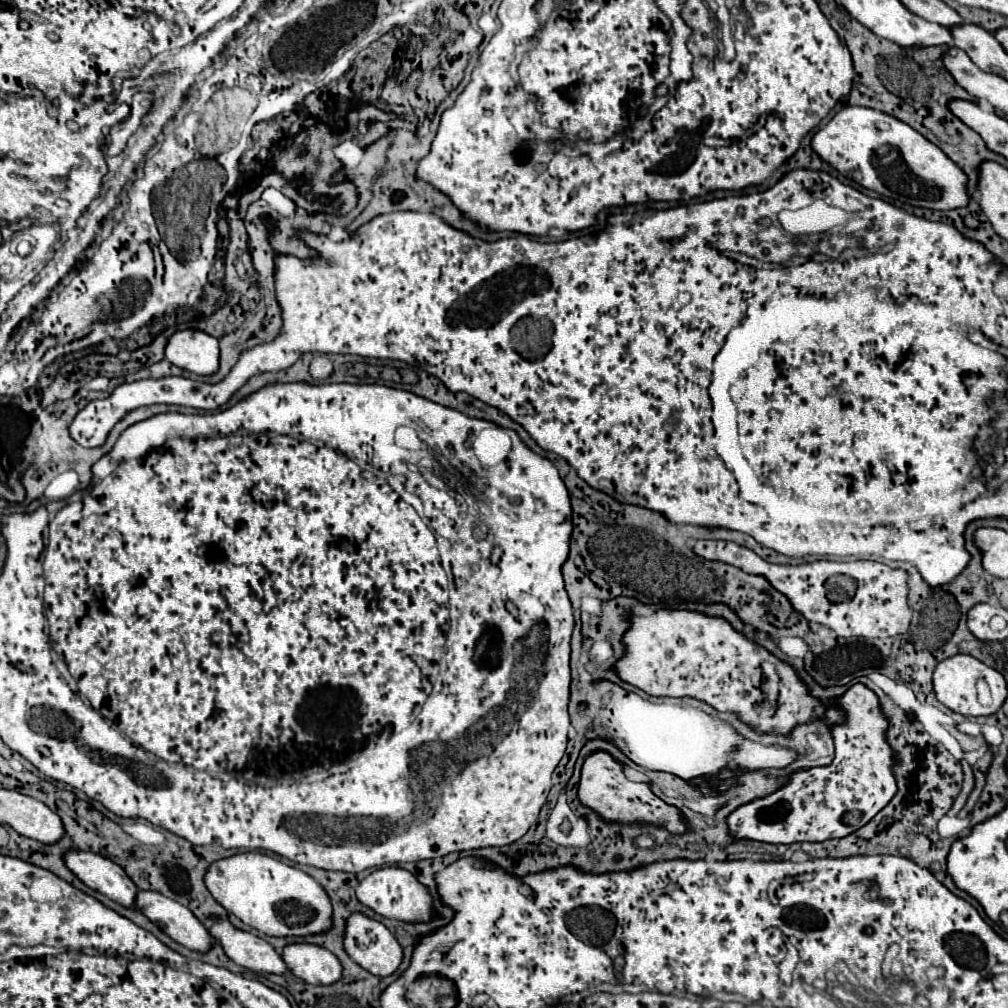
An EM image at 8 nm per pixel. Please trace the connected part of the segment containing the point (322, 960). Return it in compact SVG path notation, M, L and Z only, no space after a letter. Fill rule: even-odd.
M311 943L287 945L283 961L293 975L311 985L333 985L343 975L339 959L331 951Z

